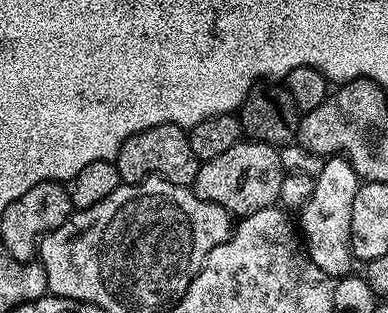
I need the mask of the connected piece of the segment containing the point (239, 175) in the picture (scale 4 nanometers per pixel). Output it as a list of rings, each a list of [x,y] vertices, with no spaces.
[[[242,139],[230,147],[230,151],[209,161],[202,161],[190,188],[198,199],[214,203],[233,218],[239,219],[254,215],[254,211],[273,208],[279,202],[282,179],[285,176],[277,146]]]

